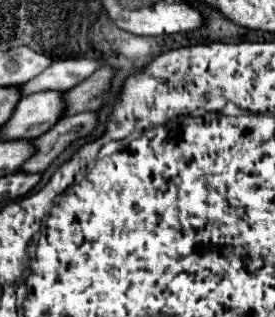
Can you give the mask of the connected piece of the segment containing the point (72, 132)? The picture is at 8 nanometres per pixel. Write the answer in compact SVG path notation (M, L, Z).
M77 113L77 115L65 117L63 121L59 121L59 123L55 125L55 129L51 129L51 131L47 131L45 135L33 139L33 145L35 145L35 141L37 141L37 153L21 167L21 171L39 171L39 173L43 173L73 141L91 135L95 129L97 129L97 113Z

